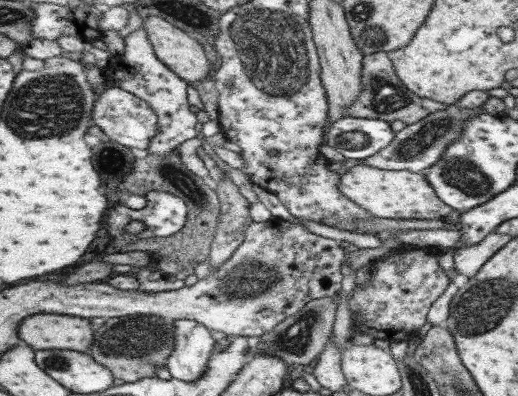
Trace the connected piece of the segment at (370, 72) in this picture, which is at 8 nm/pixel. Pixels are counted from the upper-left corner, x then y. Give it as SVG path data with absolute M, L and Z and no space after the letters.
M385 52L371 53L363 57L360 69L360 86L361 89L356 100L353 100L344 109L347 116L387 122L401 121L401 123L409 125L434 111L446 108L445 104L437 100L417 97L411 93L395 75L392 63Z

